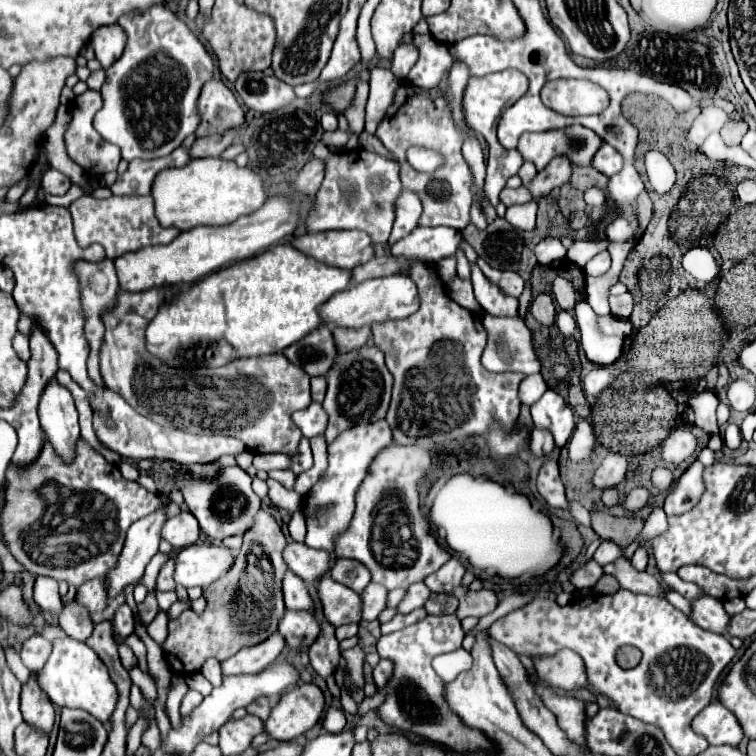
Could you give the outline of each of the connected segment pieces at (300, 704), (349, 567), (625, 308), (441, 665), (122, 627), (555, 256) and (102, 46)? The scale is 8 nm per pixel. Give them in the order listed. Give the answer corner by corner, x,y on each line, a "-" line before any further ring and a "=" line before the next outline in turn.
296,685
272,707
264,733
276,741
290,741
306,733
322,715
324,695
316,685
=
338,559
336,567
332,567
332,579
362,593
370,583
370,571
354,559
=
624,293
624,295
618,295
618,297
610,297
610,309
612,309
612,315
614,317
630,317
632,313
632,307
634,307
634,301
632,301
632,295
630,293
=
456,649
456,651
450,651
450,653
444,653
444,655
438,655
432,663
434,671
446,681
454,681
462,671
466,671
468,667
472,665
472,657
470,657
470,651
466,649
=
124,603
116,609
114,613
114,619
112,619
116,631
120,631
120,635
128,637
132,631
134,631
134,617
132,617
132,609
=
544,237
534,249
534,253
540,265
550,265
552,261
564,258
566,249
559,238
=
104,25
92,33
90,45
94,47
96,59
100,61
102,69
108,69
112,67
112,63
120,59
124,51
124,45
126,45
124,31
120,31
120,27
116,25

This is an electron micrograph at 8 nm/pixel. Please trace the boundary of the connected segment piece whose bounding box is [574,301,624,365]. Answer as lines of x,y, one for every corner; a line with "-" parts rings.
586,301
576,303
576,323
580,327
580,345
586,357
596,365
612,365
622,355
624,339
606,337
598,329
598,315

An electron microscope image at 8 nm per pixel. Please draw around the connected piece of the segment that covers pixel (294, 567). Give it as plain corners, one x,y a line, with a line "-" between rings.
288,543
282,555
288,569
304,581
314,583
316,575
324,575
324,571
328,571
328,555
324,555
324,551
314,551
304,543

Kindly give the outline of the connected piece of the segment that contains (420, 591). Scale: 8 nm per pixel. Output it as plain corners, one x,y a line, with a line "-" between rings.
416,583
408,589
406,593
406,599
398,605
398,611
400,613
412,613
414,609
420,609
426,605
426,601
430,599
430,589
424,585
424,583

